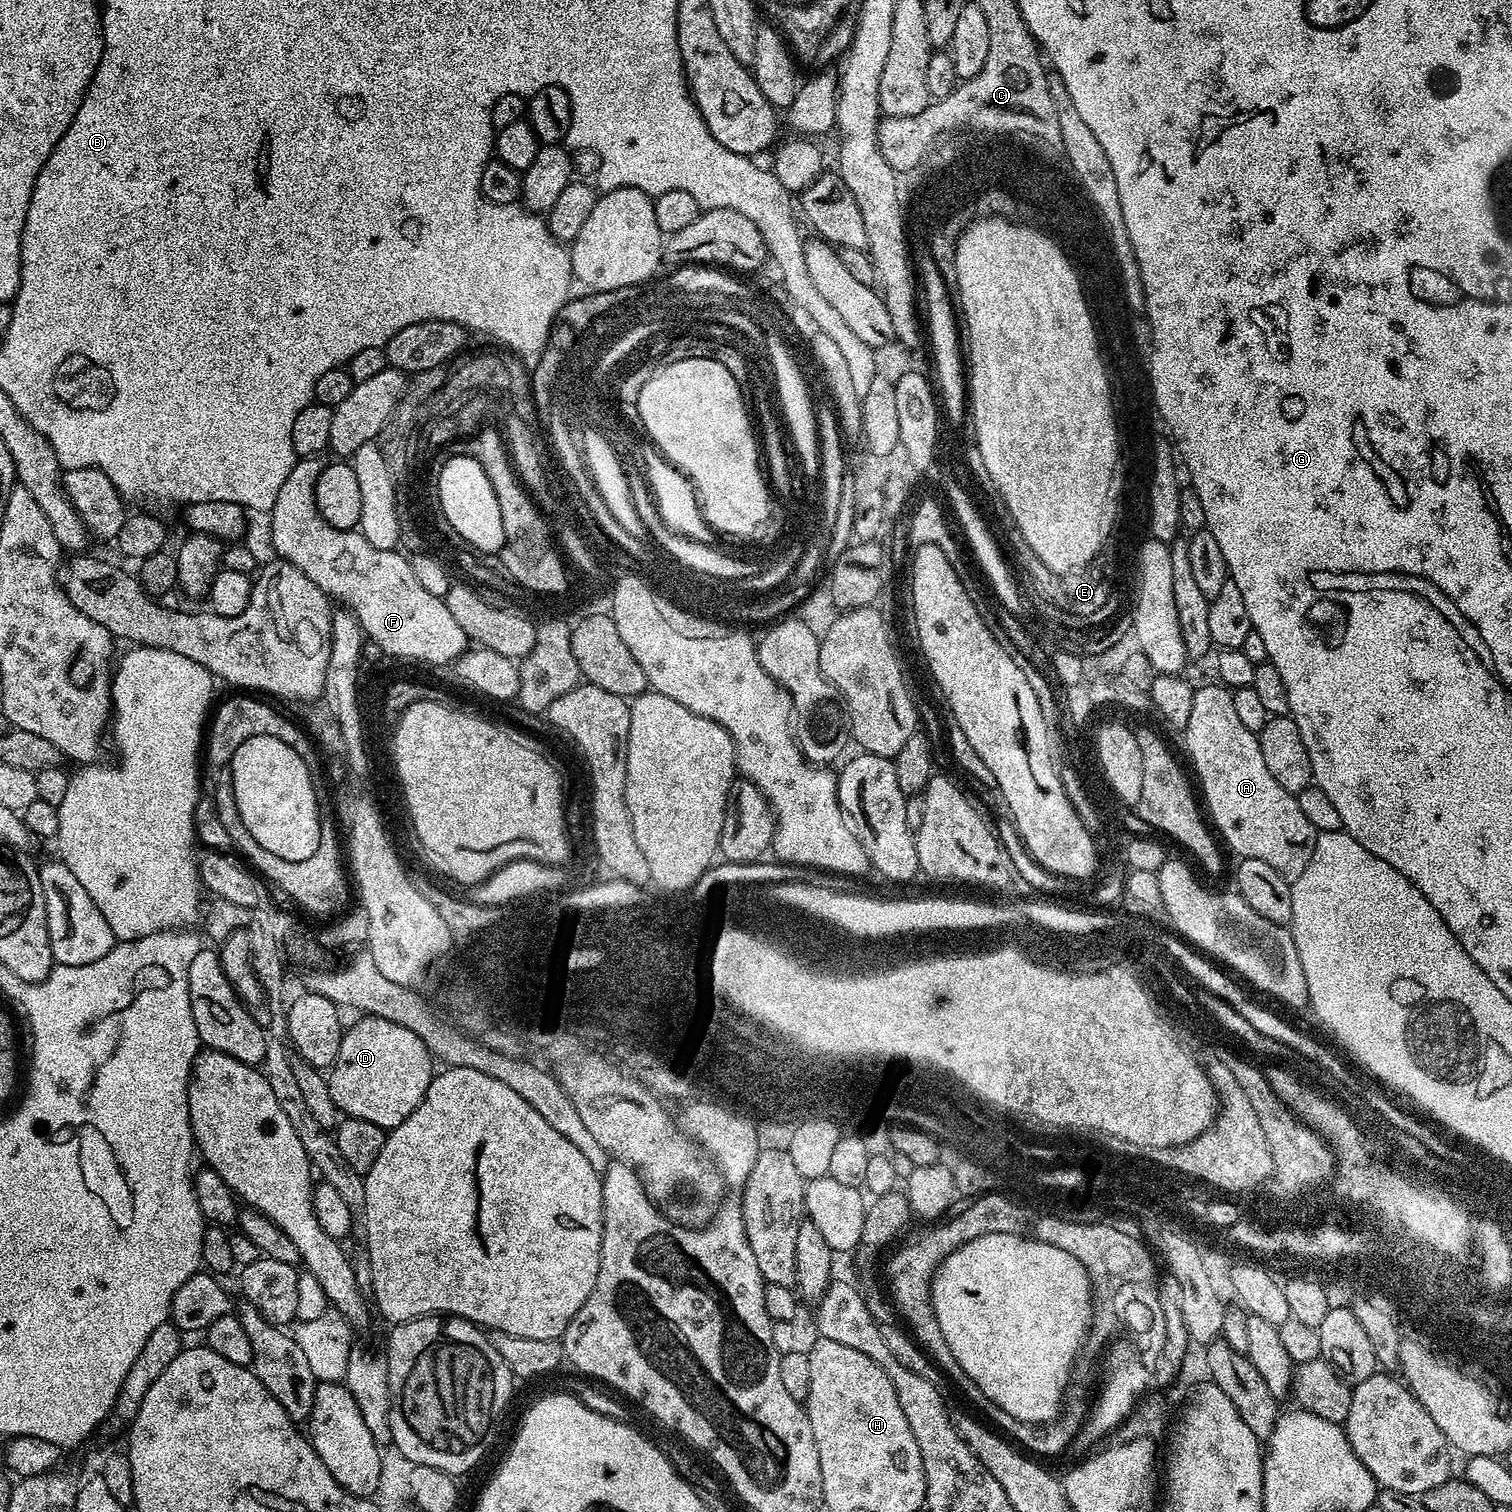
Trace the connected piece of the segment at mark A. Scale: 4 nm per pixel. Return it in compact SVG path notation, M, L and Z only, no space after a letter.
M1219 682L1197 687L1194 691L1190 718L1182 730L1182 736L1184 736L1184 748L1192 759L1191 771L1194 776L1196 771L1196 776L1200 779L1199 791L1202 793L1207 815L1219 839L1225 845L1228 843L1237 852L1237 857L1258 858L1258 862L1266 862L1269 866L1274 866L1274 870L1278 870L1278 874L1282 874L1282 878L1290 882L1302 878L1302 870L1306 870L1314 854L1317 830L1314 826L1310 826L1306 814L1302 814L1302 806L1298 806L1296 796L1282 790L1282 786L1278 786L1278 781L1270 775L1266 761L1262 758L1259 735L1246 730L1246 725L1238 718L1238 713L1234 711L1232 692Z

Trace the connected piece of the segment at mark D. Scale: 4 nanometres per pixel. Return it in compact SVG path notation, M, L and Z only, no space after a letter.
M371 1014L361 1015L359 1019L353 1028L352 1025L345 1027L342 1046L338 1046L338 1058L327 1073L330 1094L345 1117L362 1118L366 1122L374 1122L374 1126L391 1130L398 1127L422 1102L434 1075L434 1057L422 1038L406 1030L406 1026L398 1026Z

